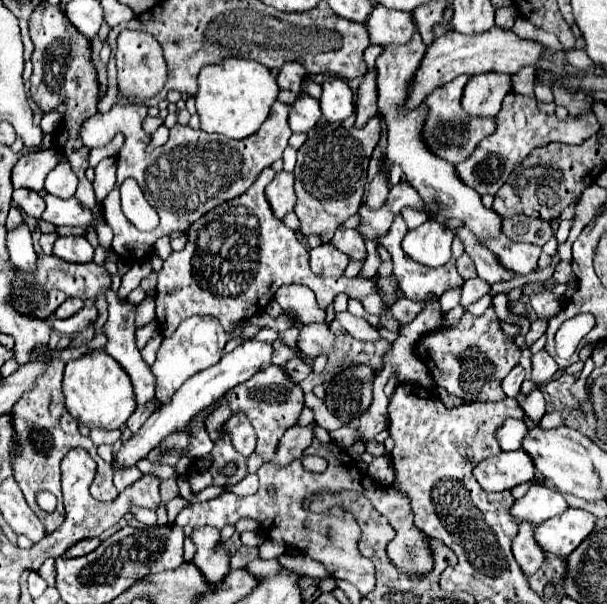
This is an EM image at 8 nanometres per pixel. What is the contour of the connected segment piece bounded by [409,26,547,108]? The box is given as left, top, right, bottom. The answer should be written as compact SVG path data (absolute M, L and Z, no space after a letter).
M493 26L485 34L465 36L459 32L445 32L441 38L437 38L429 48L427 54L413 78L413 90L409 96L409 108L415 108L423 102L425 96L431 94L441 84L447 84L449 80L461 76L461 74L485 74L485 72L497 72L497 74L515 74L523 66L537 66L537 62L545 54L545 46L535 40L523 40L513 30Z

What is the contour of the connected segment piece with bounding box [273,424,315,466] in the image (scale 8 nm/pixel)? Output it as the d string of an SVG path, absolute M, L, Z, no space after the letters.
M307 424L307 426L293 426L285 432L285 436L281 438L279 442L279 448L277 448L277 454L273 458L275 464L283 466L283 464L289 464L291 460L299 458L301 452L313 442L315 438L315 432L313 432L313 424Z

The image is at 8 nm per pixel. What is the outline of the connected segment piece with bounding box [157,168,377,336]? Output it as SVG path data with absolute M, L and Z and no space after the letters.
M265 168L255 180L255 184L245 194L241 194L241 198L237 196L225 204L219 204L209 214L201 216L187 232L187 246L181 252L173 252L163 262L163 270L157 280L157 322L161 326L163 336L171 336L177 330L177 324L181 324L181 320L187 320L193 314L215 316L221 320L227 332L233 332L239 320L247 320L257 312L263 312L269 306L269 302L273 302L277 288L285 284L303 284L311 288L321 308L327 308L339 292L347 292L355 300L363 300L371 292L377 292L377 284L373 284L373 278L341 276L329 280L313 274L313 270L309 268L309 252L297 240L297 234L289 230L281 218L273 216L273 210L265 200L265 186L273 180L273 176L275 170Z

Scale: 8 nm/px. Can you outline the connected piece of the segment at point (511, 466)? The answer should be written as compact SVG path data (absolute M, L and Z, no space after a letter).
M519 448L479 462L473 474L485 492L501 492L531 480L535 476L535 468L529 454Z

